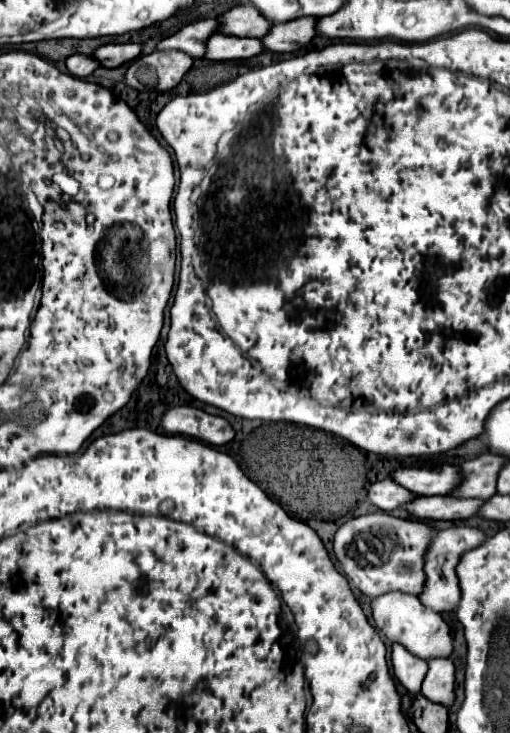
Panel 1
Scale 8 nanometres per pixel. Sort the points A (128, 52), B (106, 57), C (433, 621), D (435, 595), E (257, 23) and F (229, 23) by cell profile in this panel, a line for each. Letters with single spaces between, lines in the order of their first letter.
A B
C
D
E F

